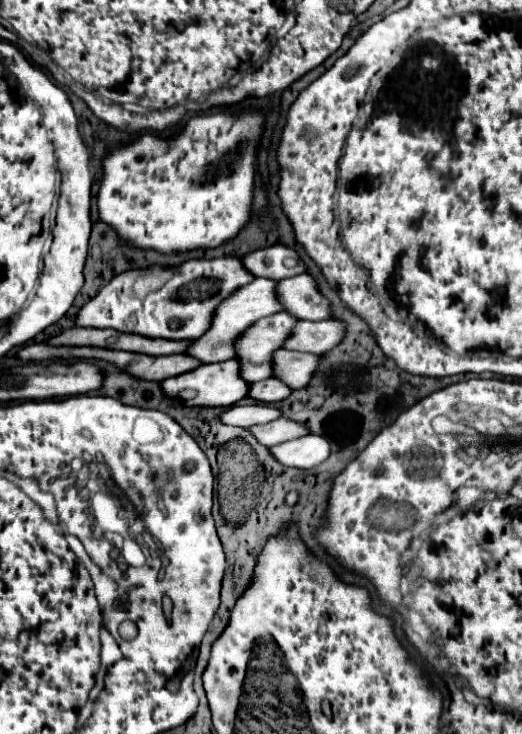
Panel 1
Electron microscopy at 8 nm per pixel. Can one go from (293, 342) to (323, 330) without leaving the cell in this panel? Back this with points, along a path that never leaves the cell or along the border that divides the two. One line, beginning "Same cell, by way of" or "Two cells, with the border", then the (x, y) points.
Same cell, by way of (307, 329)

